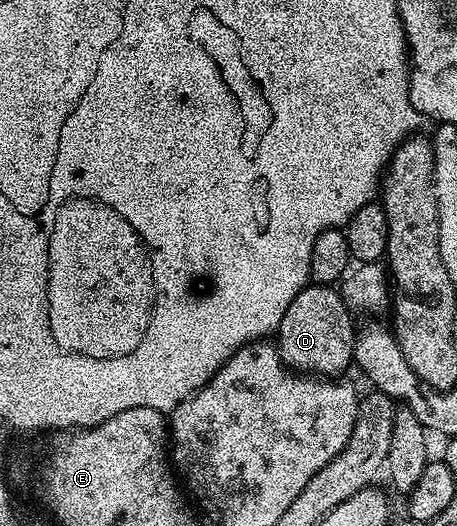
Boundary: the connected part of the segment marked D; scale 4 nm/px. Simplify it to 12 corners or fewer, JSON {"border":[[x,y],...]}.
{"border":[[308,283],[277,333],[288,368],[339,378],[357,324],[342,291]]}

